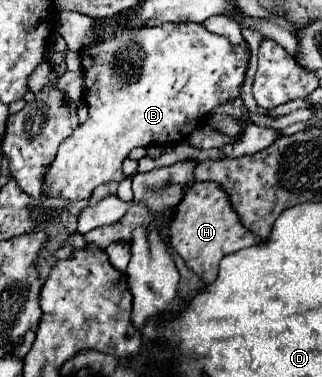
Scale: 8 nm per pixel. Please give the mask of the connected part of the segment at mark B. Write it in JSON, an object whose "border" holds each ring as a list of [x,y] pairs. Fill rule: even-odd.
{"border":[[[159,24],[143,28],[121,28],[111,38],[93,38],[83,44],[81,66],[83,66],[83,98],[89,106],[89,118],[59,146],[57,158],[51,164],[43,192],[47,198],[65,198],[69,204],[91,196],[95,186],[105,182],[121,182],[121,164],[129,152],[137,146],[167,146],[183,142],[199,124],[211,116],[211,112],[227,100],[239,96],[239,88],[247,70],[249,48],[231,46],[225,36],[209,34],[201,24]],[[203,46],[203,62],[191,60],[191,48]]]}

